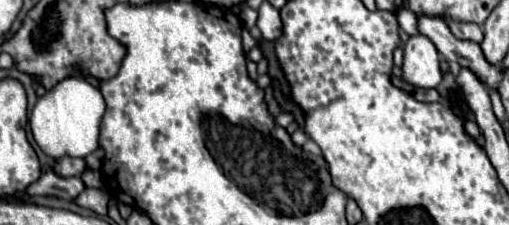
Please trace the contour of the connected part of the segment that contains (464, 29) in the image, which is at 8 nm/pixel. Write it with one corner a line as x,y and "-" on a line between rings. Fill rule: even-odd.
444,17
446,25
450,27
450,31
458,37
458,39
470,39
480,43
482,41
482,29
476,23
466,23
466,21
456,21
452,17

